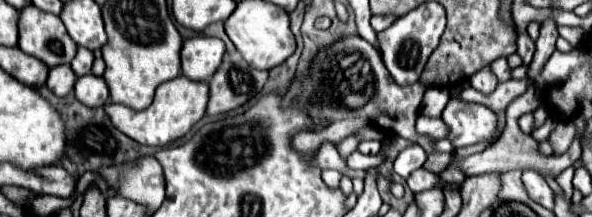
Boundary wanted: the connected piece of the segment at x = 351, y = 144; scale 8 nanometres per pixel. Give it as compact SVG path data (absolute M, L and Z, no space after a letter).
M349 136L344 139L345 141L341 141L338 146L337 150L340 156L346 160L350 154L352 154L355 150L357 150L357 146L359 145L360 141L355 136Z

